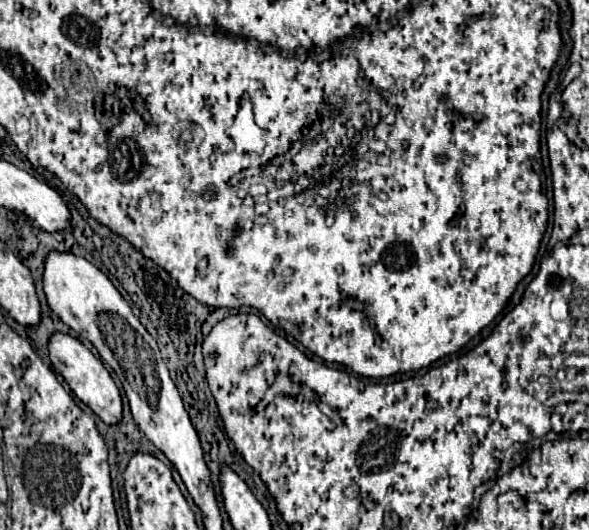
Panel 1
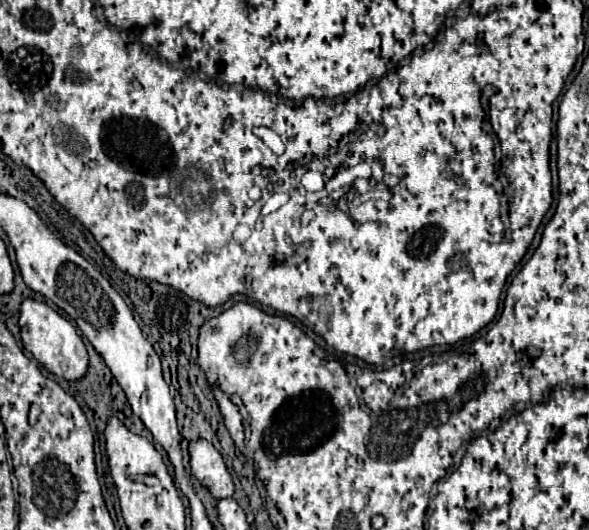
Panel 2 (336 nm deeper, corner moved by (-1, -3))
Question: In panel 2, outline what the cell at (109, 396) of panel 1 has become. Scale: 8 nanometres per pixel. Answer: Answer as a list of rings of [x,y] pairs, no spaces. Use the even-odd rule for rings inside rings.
[[[32,298],[22,300],[20,304],[20,336],[22,336],[22,344],[28,352],[32,352],[32,356],[46,366],[52,374],[62,376],[66,380],[76,380],[82,378],[88,370],[88,352],[86,346],[82,342],[82,338],[78,336],[76,328],[70,324],[68,318],[64,318],[62,314],[58,314],[52,306],[48,306],[46,302],[38,302]]]

